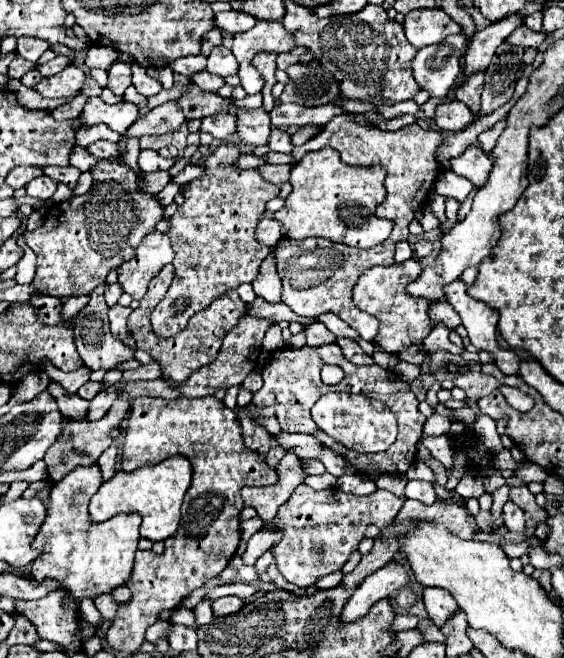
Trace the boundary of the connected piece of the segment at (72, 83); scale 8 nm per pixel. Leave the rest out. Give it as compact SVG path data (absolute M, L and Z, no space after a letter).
M69 65L69 67L65 67L65 71L61 71L61 73L53 75L53 77L41 79L35 85L35 91L41 97L49 97L49 99L69 97L69 95L75 95L77 91L81 91L83 83L85 83L83 71L79 67L75 67L75 65Z

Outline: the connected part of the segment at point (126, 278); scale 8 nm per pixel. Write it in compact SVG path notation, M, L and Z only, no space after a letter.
M149 233L135 251L135 257L125 261L117 273L117 283L123 293L129 293L133 299L141 299L147 293L149 281L161 271L161 267L173 261L173 249L165 233Z

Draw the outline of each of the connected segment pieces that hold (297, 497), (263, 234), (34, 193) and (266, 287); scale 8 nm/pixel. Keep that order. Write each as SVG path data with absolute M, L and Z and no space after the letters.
M301 483L289 501L279 507L277 517L269 525L277 525L279 531L283 531L281 543L271 549L279 571L297 587L313 587L321 577L339 571L349 561L351 553L355 553L365 539L367 525L377 525L379 529L387 527L397 517L403 503L405 497L397 497L383 489L357 496L337 488L315 491Z
M263 217L259 221L259 227L257 227L257 239L269 247L275 247L275 243L281 239L281 221L277 219L269 219L269 217Z
M41 175L41 177L33 179L25 189L27 189L27 195L31 195L31 197L37 197L37 199L51 199L53 193L57 191L57 183L55 183L51 177Z
M271 253L261 263L259 275L253 281L253 291L257 297L261 297L269 303L281 303L281 279L279 279L277 267L275 267L275 253Z

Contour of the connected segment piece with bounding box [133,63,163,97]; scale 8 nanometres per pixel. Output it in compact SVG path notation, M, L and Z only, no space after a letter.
M133 63L133 79L139 79L139 93L145 95L145 97L151 97L151 95L157 95L163 87L157 79L149 77L145 73L145 69L141 69L137 63Z

